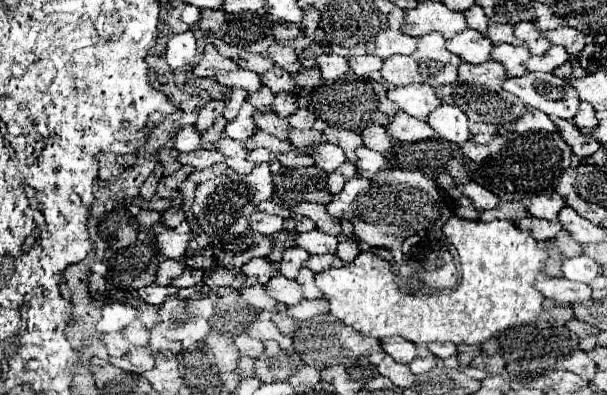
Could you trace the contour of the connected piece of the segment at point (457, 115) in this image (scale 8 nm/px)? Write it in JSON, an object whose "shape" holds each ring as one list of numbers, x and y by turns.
{"shape":[[443,104,441,108,435,108,433,112,429,112,427,116,427,124,435,130,437,138,441,140,449,140,455,144,463,144,469,138,473,138,479,144,486,144,492,140,492,136,488,134,479,134,472,136,467,128,467,116,449,104]]}

